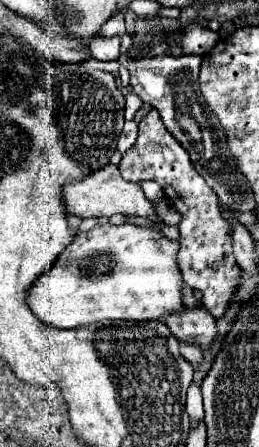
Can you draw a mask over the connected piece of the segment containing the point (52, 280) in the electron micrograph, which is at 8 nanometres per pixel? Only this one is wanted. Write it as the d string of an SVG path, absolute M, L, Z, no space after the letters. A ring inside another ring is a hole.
M96 225L88 233L78 233L76 239L62 251L62 255L54 261L54 265L36 279L32 289L28 291L28 305L30 309L46 323L52 323L60 329L74 329L82 325L90 325L96 321L158 321L172 313L184 311L182 301L182 273L176 263L178 243L166 239L158 229L154 227L138 227L138 225ZM96 255L108 255L112 263L104 263L98 267L90 265L90 271L86 265Z

